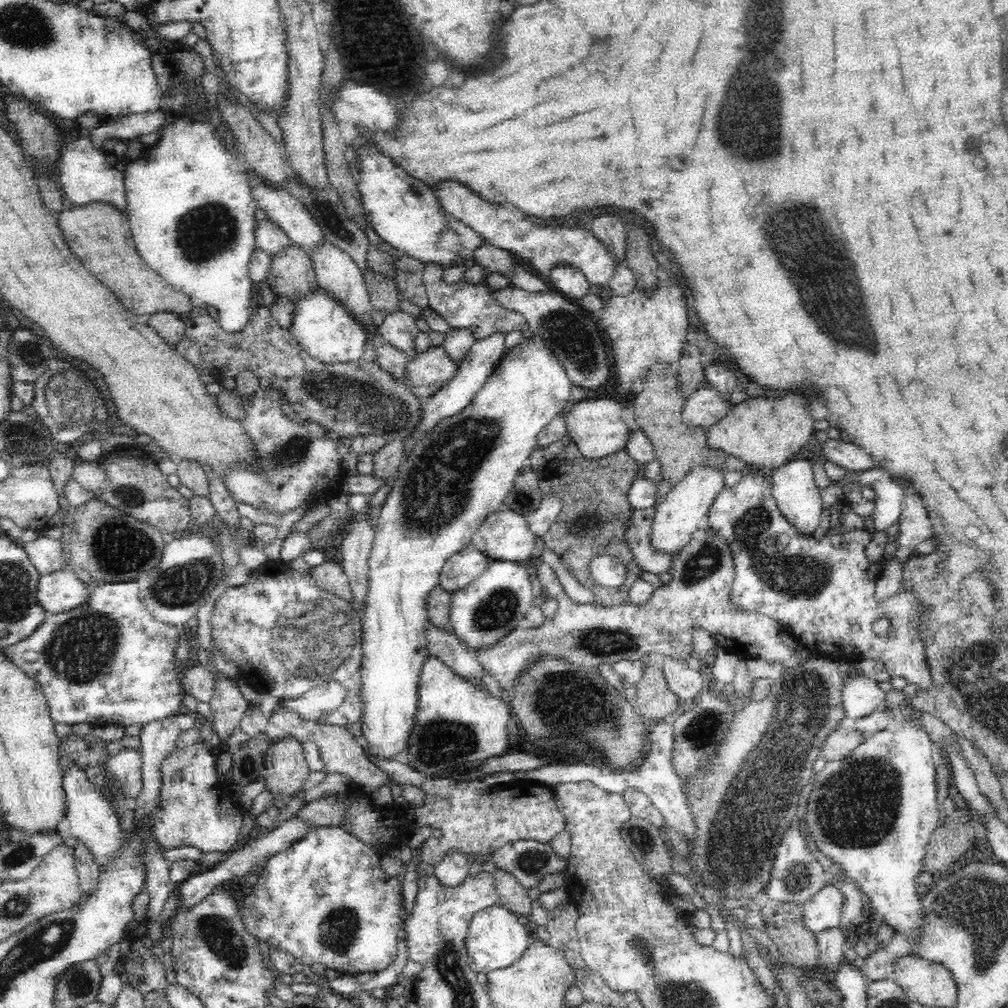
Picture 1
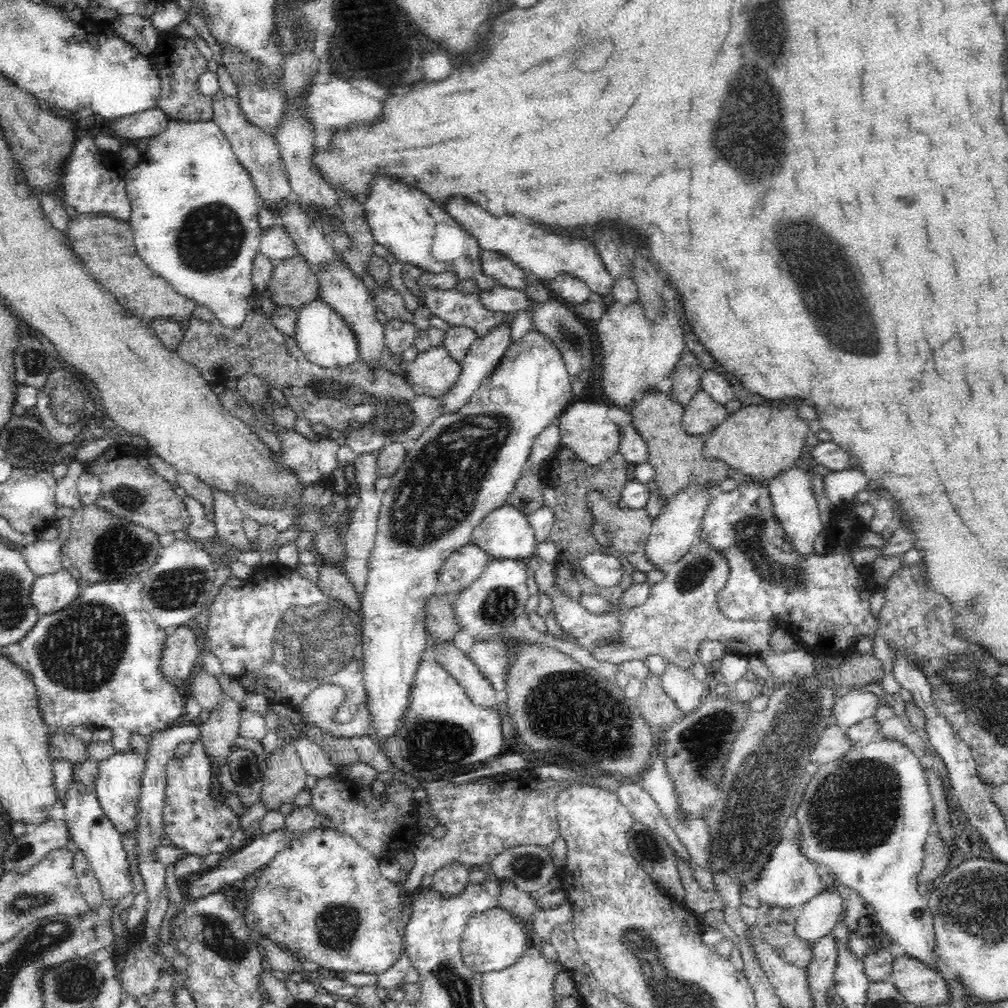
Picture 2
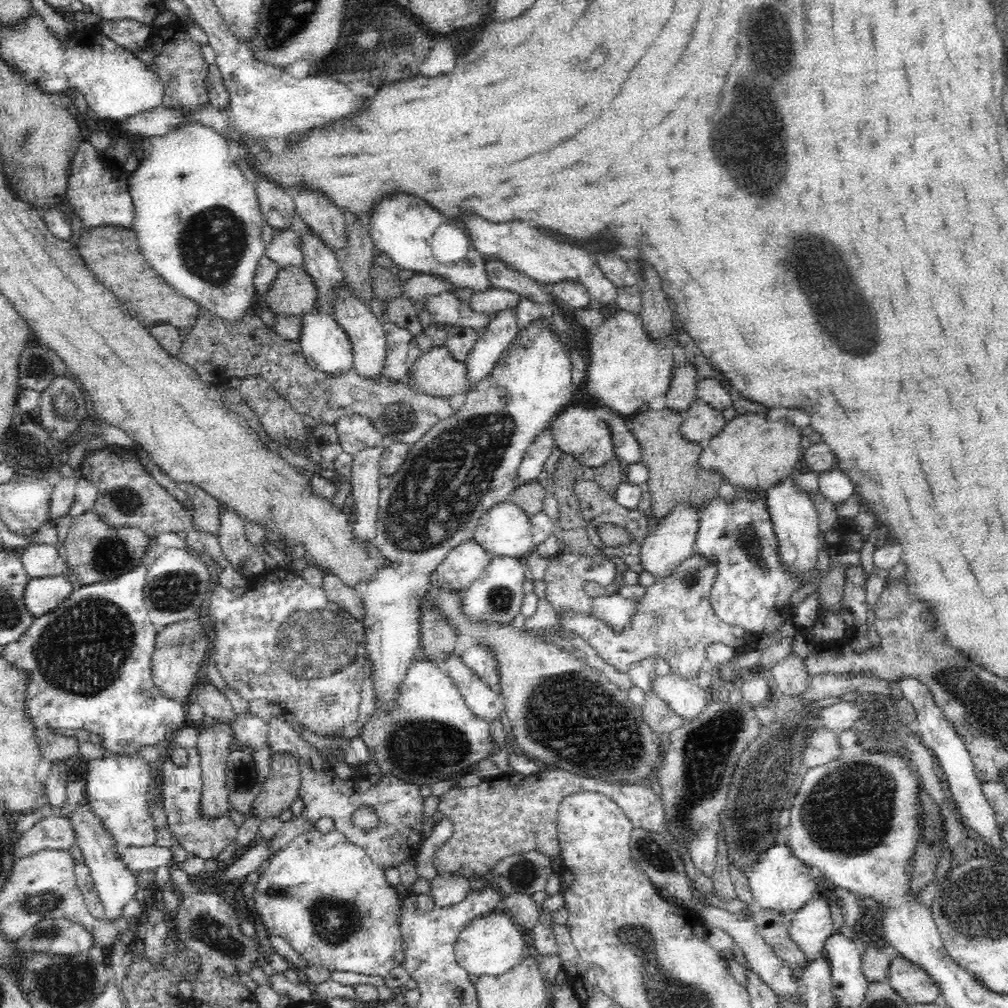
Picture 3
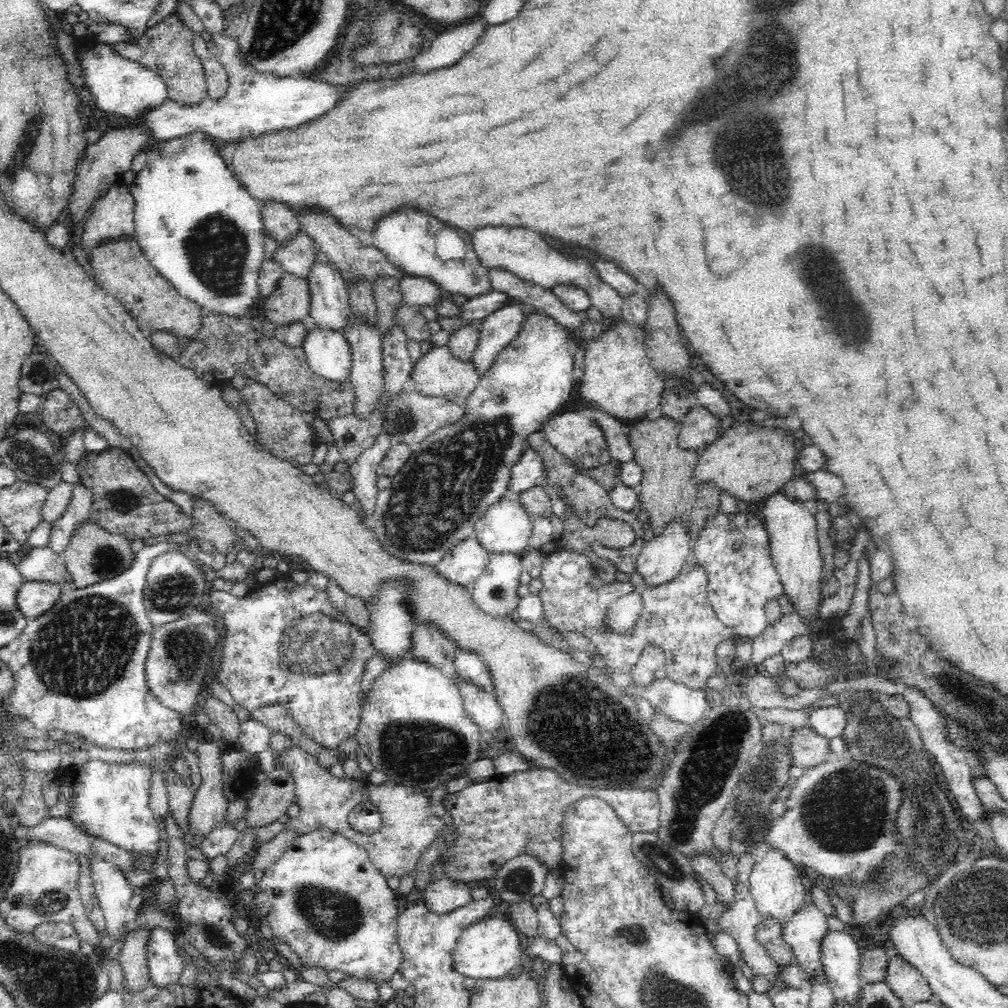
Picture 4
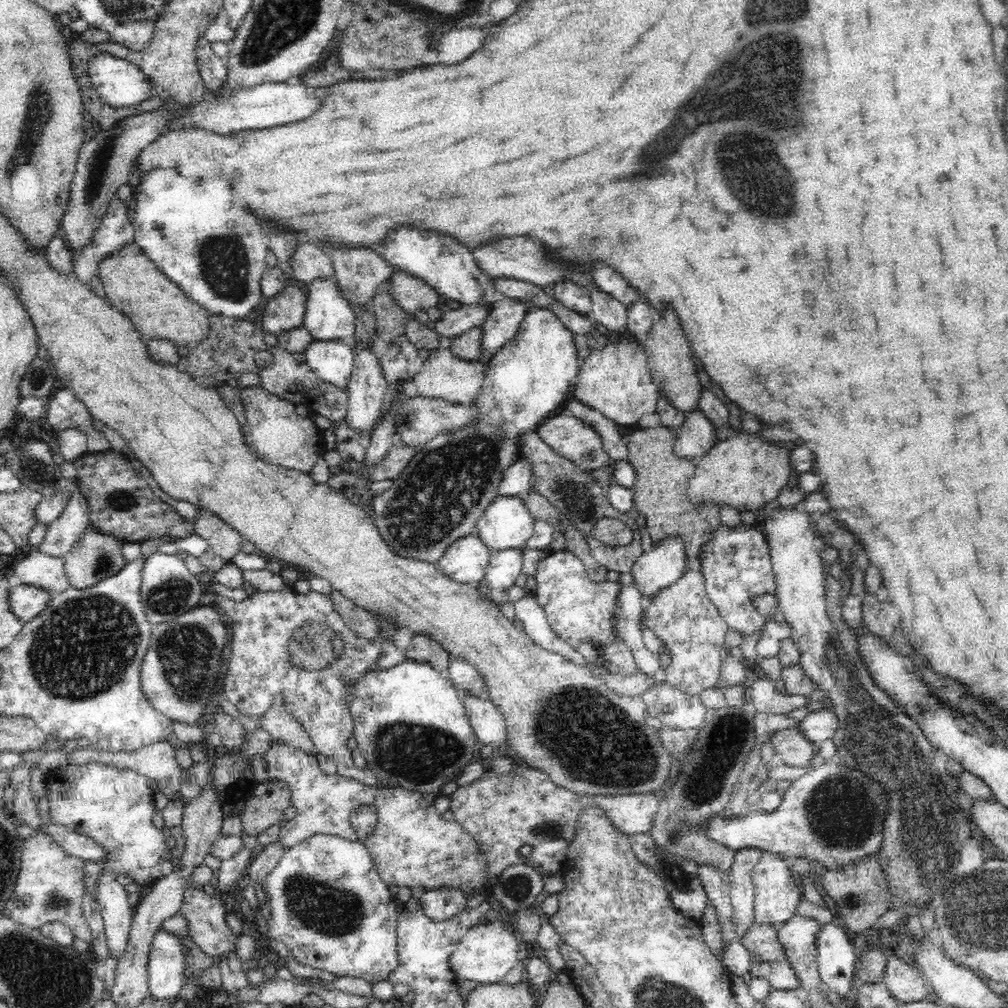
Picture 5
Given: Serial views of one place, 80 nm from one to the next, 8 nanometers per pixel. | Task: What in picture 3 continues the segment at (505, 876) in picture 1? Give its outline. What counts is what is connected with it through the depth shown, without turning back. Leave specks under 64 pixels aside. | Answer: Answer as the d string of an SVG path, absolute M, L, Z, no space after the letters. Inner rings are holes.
M511 892L503 894L497 909L507 912L520 929L529 930L536 924L542 908L532 899L532 895Z

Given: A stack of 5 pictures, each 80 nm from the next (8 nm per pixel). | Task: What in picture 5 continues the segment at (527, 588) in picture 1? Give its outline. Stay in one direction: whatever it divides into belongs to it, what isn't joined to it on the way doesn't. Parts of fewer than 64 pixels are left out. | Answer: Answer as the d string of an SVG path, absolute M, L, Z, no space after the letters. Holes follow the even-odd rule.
M510 548L504 551L491 551L482 584L477 589L479 597L493 607L510 602L508 588L516 584L516 578L523 569L523 553Z

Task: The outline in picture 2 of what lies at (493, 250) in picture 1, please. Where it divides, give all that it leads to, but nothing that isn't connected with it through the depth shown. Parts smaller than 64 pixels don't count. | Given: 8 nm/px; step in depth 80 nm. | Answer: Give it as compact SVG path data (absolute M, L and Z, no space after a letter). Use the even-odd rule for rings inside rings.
M481 250L480 263L485 276L500 282L501 286L526 292L528 272L516 265L507 254Z

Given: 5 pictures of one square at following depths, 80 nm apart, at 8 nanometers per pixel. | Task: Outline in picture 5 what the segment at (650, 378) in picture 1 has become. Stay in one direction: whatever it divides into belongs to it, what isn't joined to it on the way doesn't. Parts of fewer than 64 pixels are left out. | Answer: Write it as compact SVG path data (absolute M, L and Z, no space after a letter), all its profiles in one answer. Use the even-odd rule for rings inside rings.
M660 423L654 428L640 428L636 430L631 428L628 434L628 461L636 469L636 482L634 482L634 509L638 514L646 518L644 530L650 534L652 542L668 536L682 536L686 544L686 558L698 558L701 544L709 538L710 534L719 528L721 516L719 513L719 504L715 500L704 499L699 503L694 503L688 495L688 485L692 476L694 476L698 459L692 457L681 457L676 454L675 440L680 432L681 425L668 426Z

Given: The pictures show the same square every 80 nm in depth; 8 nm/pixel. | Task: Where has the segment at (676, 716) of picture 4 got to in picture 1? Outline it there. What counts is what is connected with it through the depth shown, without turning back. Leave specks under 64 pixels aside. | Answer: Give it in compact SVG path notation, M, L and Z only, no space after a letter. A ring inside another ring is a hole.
M669 661L669 667L666 668L666 682L670 690L678 695L681 702L692 702L697 694L704 690L704 676L700 670L687 667L686 664L680 664L676 661Z

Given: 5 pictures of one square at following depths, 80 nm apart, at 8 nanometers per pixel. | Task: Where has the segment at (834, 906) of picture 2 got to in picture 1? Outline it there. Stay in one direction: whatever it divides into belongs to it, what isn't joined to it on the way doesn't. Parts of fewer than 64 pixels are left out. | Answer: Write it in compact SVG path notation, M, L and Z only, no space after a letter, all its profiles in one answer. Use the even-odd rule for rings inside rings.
M835 881L824 885L804 905L804 925L814 934L821 930L839 926L844 902L844 893Z

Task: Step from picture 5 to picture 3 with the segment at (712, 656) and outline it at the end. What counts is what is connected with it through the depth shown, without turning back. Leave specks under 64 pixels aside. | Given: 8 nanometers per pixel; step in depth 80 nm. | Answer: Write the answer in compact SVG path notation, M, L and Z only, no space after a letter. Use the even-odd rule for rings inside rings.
M698 551L685 558L671 573L663 576L646 588L646 596L644 600L637 604L636 610L630 617L628 624L621 631L614 630L607 620L595 617L593 614L576 611L575 609L564 609L560 612L558 618L562 628L571 630L571 632L579 635L584 642L588 642L589 646L597 652L604 662L615 666L619 672L626 672L627 666L632 663L640 662L644 658L650 656L661 657L665 659L670 666L670 671L682 678L696 682L700 672L709 669L707 661L707 648L714 642L722 642L735 648L735 652L741 649L747 649L758 643L759 636L762 632L756 634L748 631L747 628L725 623L712 608L710 596L712 588L719 575L719 564L714 559L710 559L706 555L702 555Z

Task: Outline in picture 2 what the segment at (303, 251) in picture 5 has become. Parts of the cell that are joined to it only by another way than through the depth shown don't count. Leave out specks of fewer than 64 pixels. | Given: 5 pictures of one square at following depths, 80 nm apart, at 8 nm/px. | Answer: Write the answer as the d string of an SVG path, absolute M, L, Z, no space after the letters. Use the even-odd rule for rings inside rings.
M275 222L270 228L260 231L260 253L268 256L271 261L284 260L296 256L298 249L286 229Z

